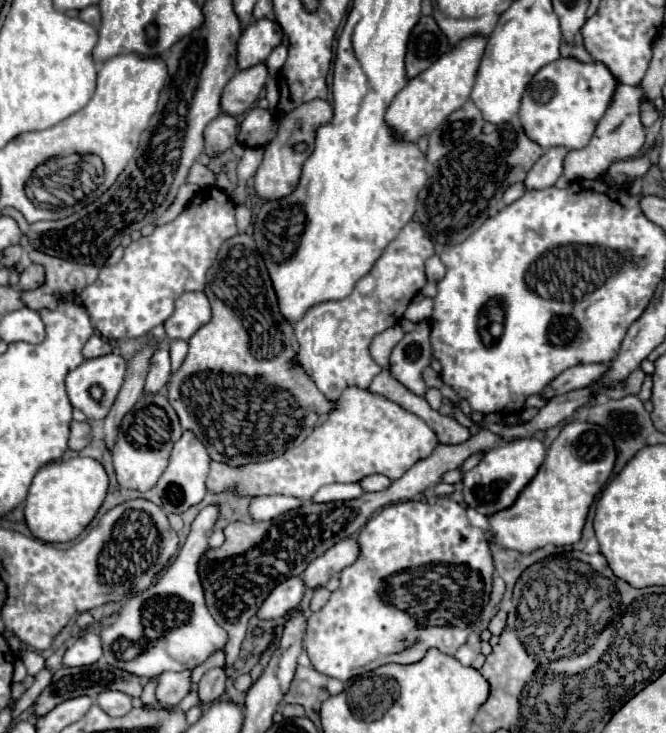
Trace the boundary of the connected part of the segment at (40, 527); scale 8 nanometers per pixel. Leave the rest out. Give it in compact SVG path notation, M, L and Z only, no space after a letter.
M68 449L61 459L44 465L34 475L24 505L26 525L34 537L46 543L70 543L94 519L106 497L106 489L108 475L104 467L90 457L80 456Z

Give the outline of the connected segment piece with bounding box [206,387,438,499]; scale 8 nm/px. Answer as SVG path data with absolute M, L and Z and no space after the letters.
M348 387L342 397L336 403L336 409L328 415L328 419L314 427L314 431L298 445L288 449L284 455L272 459L272 461L264 461L264 463L248 463L244 467L232 467L226 463L210 463L210 473L208 473L208 481L206 487L212 493L220 493L230 485L236 485L238 491L248 493L248 495L292 495L292 497L300 497L300 499L310 499L322 485L330 485L330 483L358 483L362 477L366 475L386 475L388 479L398 479L402 477L416 461L426 459L428 455L432 455L432 451L438 447L438 439L434 435L434 431L416 415L400 409L396 403L374 395L366 389L358 389L358 387Z

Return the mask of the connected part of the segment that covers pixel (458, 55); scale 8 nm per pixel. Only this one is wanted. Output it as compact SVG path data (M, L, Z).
M468 37L460 41L452 51L444 53L432 67L428 67L418 77L410 79L406 87L394 97L386 111L386 125L396 133L396 137L416 143L420 137L430 135L452 111L460 109L468 99L478 63L482 59L486 37Z

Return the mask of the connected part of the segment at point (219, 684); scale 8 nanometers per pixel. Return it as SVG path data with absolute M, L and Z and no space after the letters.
M210 669L204 673L202 681L198 683L198 697L200 697L200 705L206 703L214 703L216 699L220 699L226 691L226 673L224 669Z

